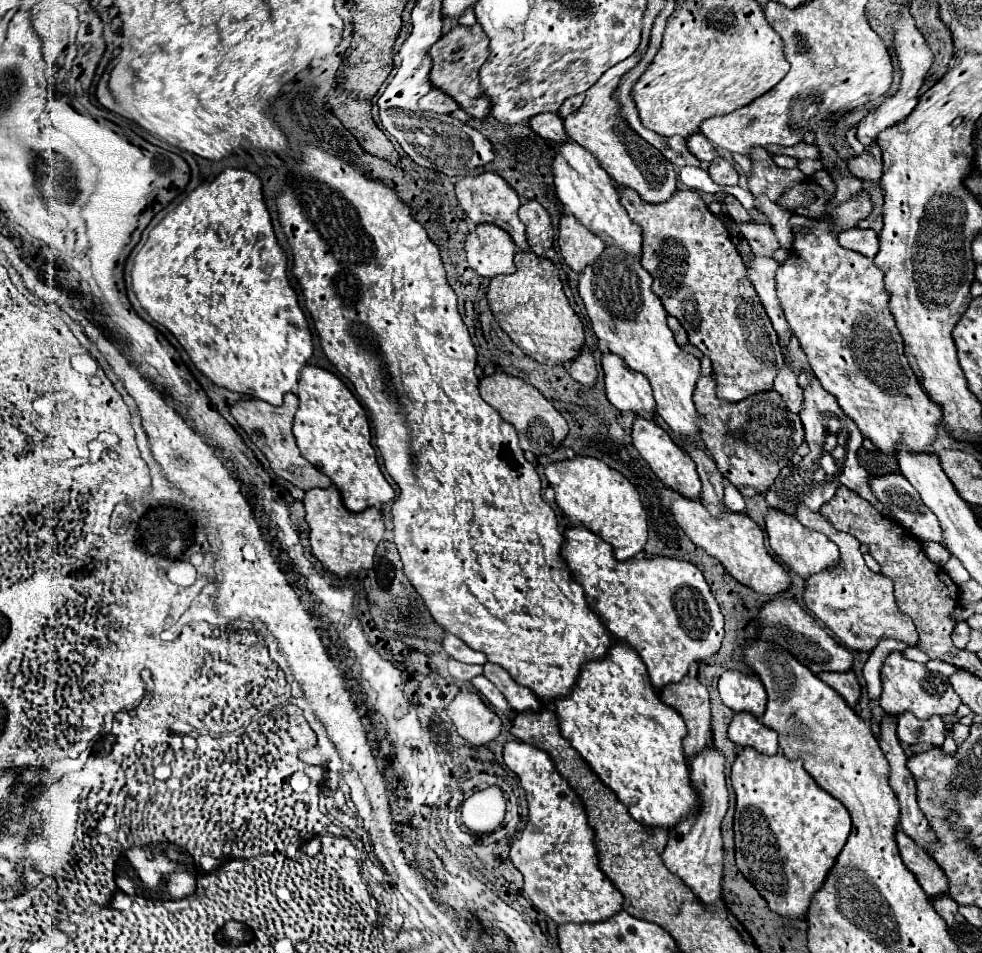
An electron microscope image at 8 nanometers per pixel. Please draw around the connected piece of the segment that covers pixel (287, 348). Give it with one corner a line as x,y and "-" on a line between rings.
226,168
214,182
210,184
202,184
198,186
194,192
190,192
178,206
176,210
172,210
170,214
164,216
164,220
154,226
148,234
146,244
142,246
142,250
136,254
134,258
134,268
132,268
132,288
142,304
142,308
152,316
152,320
156,320
158,324
166,326
176,340
184,346
184,350
188,352
190,360
196,364
196,368
208,378
212,380
216,386
238,392
238,394
250,394
254,398
260,398
268,404
280,406
282,398
286,392
290,392
300,376
300,370
304,366
304,362
312,356
312,332
308,326
308,320
304,316
304,312
298,306
298,296
286,276
286,268
288,268
288,256
282,250
282,246
278,244
278,238
274,234
274,226
272,226
272,218
270,212
266,208
264,202
264,194
262,194
262,182
256,174
242,170
242,168

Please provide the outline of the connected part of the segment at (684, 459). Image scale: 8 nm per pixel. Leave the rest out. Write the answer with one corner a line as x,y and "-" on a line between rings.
638,416
636,422
634,422
634,426
632,426
632,442
634,442
636,450
640,452
640,456
650,464
650,468
654,470
654,474
668,488
680,490
680,494
688,496
688,498
698,498
700,496
700,478
698,478
698,472
696,472
694,460
672,442
672,438
670,438
670,434
666,430
662,430
652,420
646,420
646,418

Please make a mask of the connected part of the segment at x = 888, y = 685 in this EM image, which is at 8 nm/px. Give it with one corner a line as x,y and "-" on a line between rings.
892,652
882,666
882,694
880,694
880,706
892,714
902,716
904,712
912,712
916,718
930,718
930,716
954,716
958,706
962,704
960,696
956,696
952,684
946,676
928,672
924,664
916,664
912,660
906,660
900,652

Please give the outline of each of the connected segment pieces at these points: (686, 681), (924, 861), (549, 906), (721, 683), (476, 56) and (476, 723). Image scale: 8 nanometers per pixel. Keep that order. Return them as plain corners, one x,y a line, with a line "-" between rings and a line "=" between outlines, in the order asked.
686,674
680,682
672,682
660,690
660,698
674,706
686,722
688,734
684,738
684,752
688,758
700,752
710,740
710,696
708,688
696,678
=
896,830
896,844
904,866
916,876
918,884
930,898
948,890
948,880
942,868
920,846
916,846
916,842
910,836
906,836
902,830
=
514,740
504,746
504,762
520,778
520,784
526,790
526,800
528,800
528,824
522,836
510,848
510,860
524,876
524,892
528,894
528,898
534,902
538,910
542,910
556,924
602,922
618,914
622,910
624,898
620,890
616,890
616,886
598,868
596,848
594,848
594,830
588,826
584,806
576,796
576,792
568,786
568,782
556,772
550,756
532,744
=
728,670
718,680
718,692
732,712
750,712
760,718
766,710
766,690
756,674
=
478,24
452,28
430,48
430,58
432,58
430,82
434,84
434,88
452,96
470,116
484,118
490,108
490,100
482,92
478,78
478,72
488,58
488,36
484,34
484,30
=
460,692
446,712
452,718
456,732
472,746
484,746
500,734
500,718
476,692

